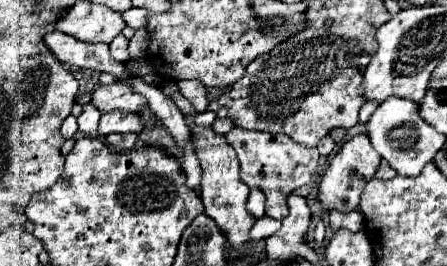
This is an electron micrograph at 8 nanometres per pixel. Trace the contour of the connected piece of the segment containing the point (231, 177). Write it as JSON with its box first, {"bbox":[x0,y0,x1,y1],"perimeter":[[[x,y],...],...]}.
{"bbox":[186,119,254,249],"perimeter":[[[186,119],[190,125],[190,141],[194,141],[194,151],[198,153],[198,161],[202,165],[202,185],[200,185],[200,197],[206,207],[206,215],[216,221],[216,225],[226,235],[228,243],[234,245],[234,249],[242,249],[246,241],[250,241],[250,229],[254,225],[254,217],[246,211],[246,199],[248,199],[248,185],[240,181],[240,163],[238,157],[228,145],[224,135],[218,135],[212,131],[212,127],[200,127],[192,119]]]}

